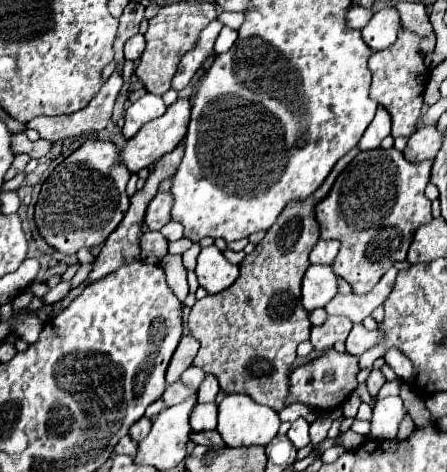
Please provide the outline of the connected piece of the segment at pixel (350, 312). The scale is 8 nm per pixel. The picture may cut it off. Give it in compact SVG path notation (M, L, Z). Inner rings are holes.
M389 268L389 272L379 280L379 284L367 294L337 294L327 306L327 314L343 314L351 322L363 322L377 306L381 306L395 286L397 270Z

